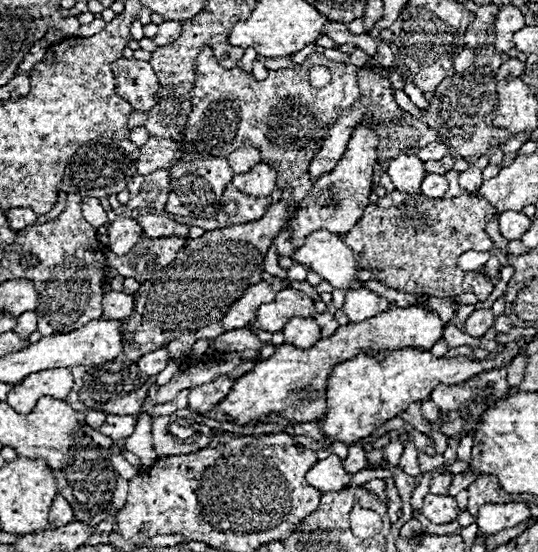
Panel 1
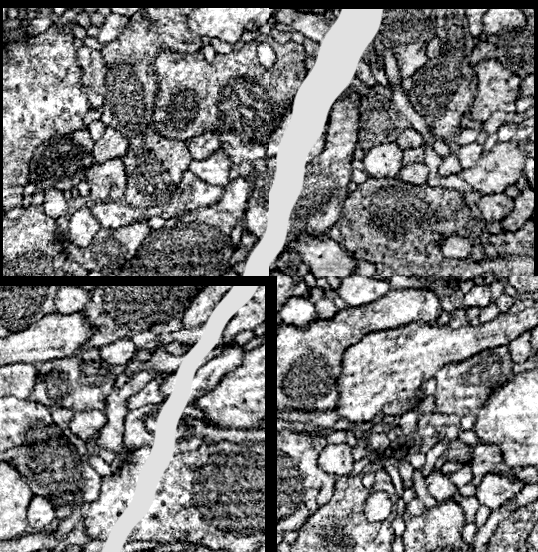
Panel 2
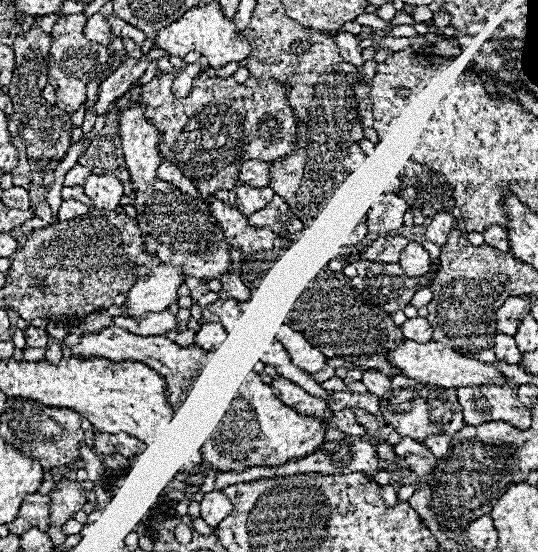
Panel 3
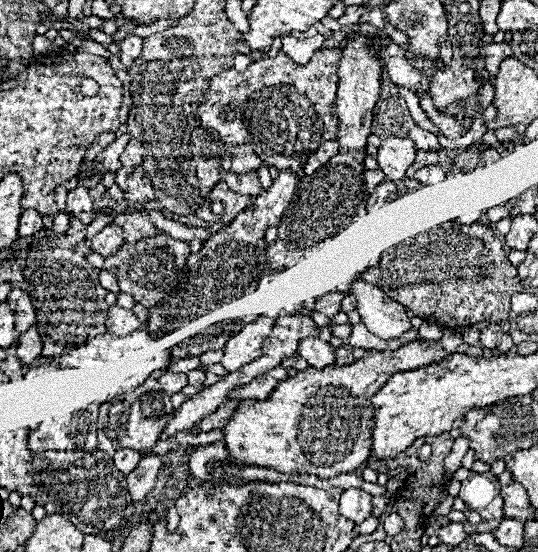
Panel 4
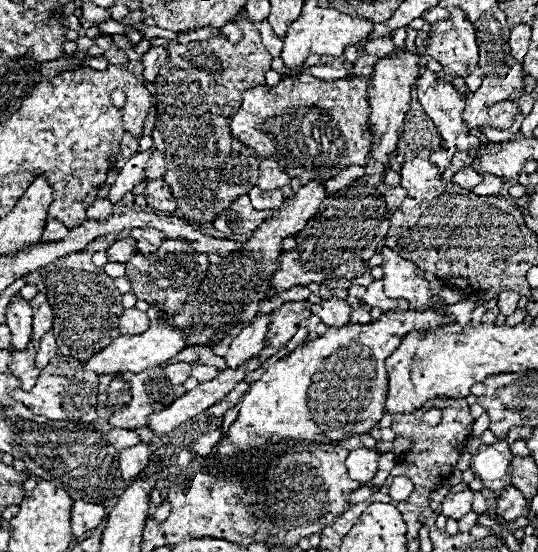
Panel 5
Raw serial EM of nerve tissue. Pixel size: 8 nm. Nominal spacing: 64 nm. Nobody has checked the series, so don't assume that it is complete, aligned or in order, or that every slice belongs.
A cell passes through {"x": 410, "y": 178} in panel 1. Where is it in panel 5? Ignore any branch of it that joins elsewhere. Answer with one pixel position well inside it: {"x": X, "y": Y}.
{"x": 418, "y": 177}

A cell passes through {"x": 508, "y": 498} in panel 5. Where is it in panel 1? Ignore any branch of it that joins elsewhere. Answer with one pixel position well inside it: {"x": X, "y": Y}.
{"x": 493, "y": 518}

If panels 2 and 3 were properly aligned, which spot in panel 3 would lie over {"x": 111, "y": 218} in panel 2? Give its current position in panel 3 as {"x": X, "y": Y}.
{"x": 382, "y": 255}

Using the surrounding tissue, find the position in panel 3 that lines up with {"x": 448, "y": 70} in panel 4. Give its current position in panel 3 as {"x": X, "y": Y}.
{"x": 50, "y": 113}

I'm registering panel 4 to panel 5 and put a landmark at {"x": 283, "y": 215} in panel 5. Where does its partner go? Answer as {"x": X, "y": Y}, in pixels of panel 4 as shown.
{"x": 261, "y": 198}

